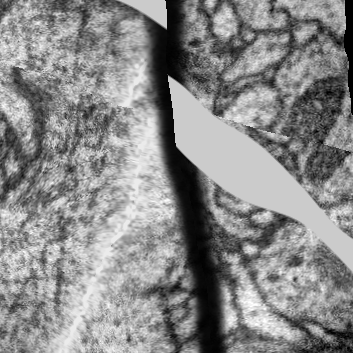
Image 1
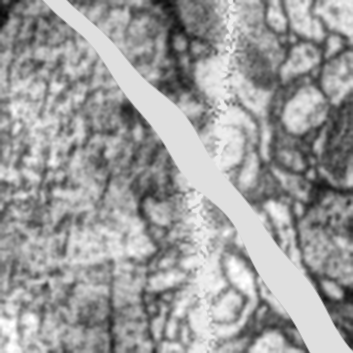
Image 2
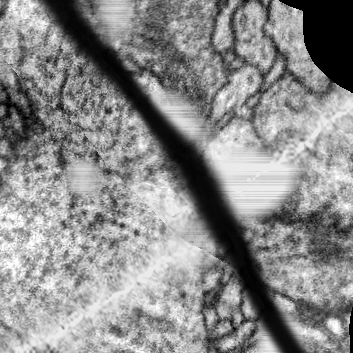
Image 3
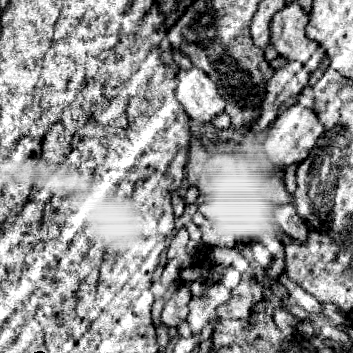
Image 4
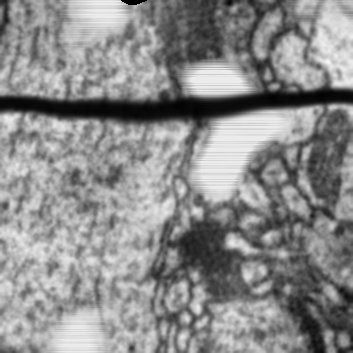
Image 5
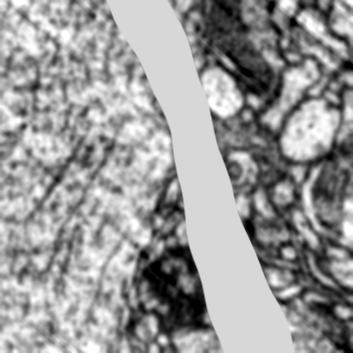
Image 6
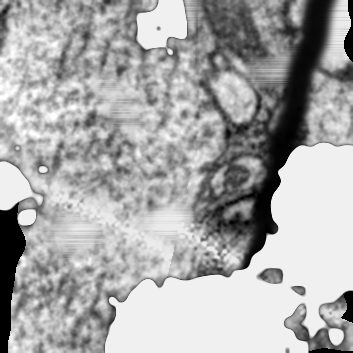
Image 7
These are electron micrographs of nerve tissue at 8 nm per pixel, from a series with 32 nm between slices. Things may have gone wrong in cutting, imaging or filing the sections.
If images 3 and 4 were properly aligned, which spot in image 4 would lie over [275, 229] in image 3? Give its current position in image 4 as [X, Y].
[309, 231]

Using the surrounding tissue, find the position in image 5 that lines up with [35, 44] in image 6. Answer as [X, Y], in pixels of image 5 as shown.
[52, 55]

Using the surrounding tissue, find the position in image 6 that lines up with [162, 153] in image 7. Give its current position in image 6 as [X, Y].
[126, 140]

